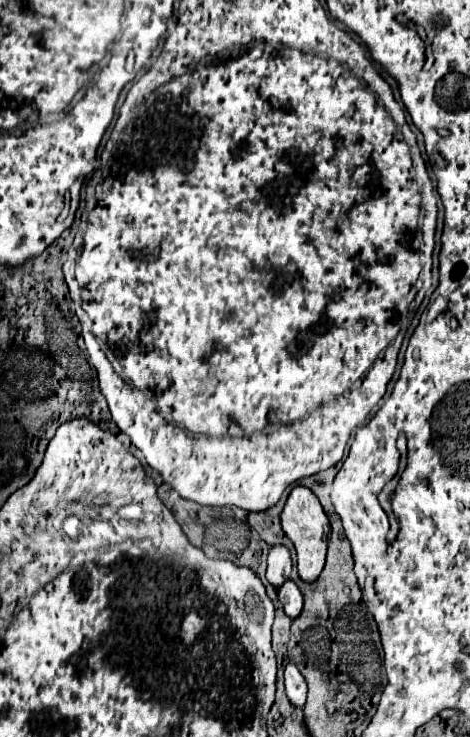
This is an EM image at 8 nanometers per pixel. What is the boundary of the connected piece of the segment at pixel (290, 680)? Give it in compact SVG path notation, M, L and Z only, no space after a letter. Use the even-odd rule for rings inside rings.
M289 663L285 667L285 691L287 691L287 699L289 699L291 705L295 705L295 707L305 705L307 683L305 683L303 675L299 673L299 669L293 663Z

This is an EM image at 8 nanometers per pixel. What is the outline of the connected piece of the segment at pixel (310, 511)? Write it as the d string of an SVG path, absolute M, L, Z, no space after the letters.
M295 487L285 503L285 509L281 513L281 525L285 535L291 539L295 553L297 553L297 569L299 577L305 583L311 583L319 577L325 565L325 553L327 553L327 535L329 535L329 519L319 503L319 499L313 495L307 487Z

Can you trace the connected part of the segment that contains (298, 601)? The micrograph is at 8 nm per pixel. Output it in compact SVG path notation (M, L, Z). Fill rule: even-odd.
M291 579L279 589L279 601L281 601L287 617L291 617L291 619L299 617L299 613L303 609L303 597L301 597L297 585Z

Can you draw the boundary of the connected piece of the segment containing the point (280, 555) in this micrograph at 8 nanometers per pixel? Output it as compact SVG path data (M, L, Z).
M275 545L271 547L269 551L269 559L267 559L267 581L279 589L287 579L289 579L289 573L291 573L291 555L289 555L289 549L283 547L283 545Z

